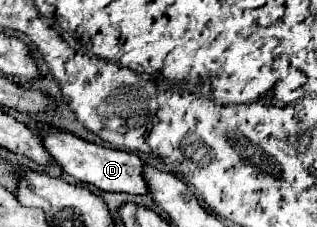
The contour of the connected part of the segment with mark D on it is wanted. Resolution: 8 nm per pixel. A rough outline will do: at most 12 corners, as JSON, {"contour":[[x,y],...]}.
{"contour":[[46,130],[62,170],[102,192],[148,194],[144,162]]}

